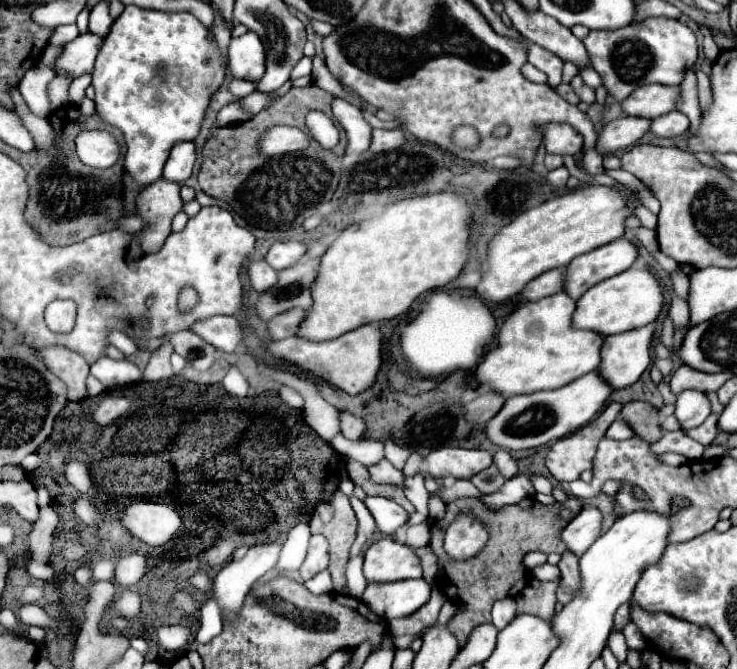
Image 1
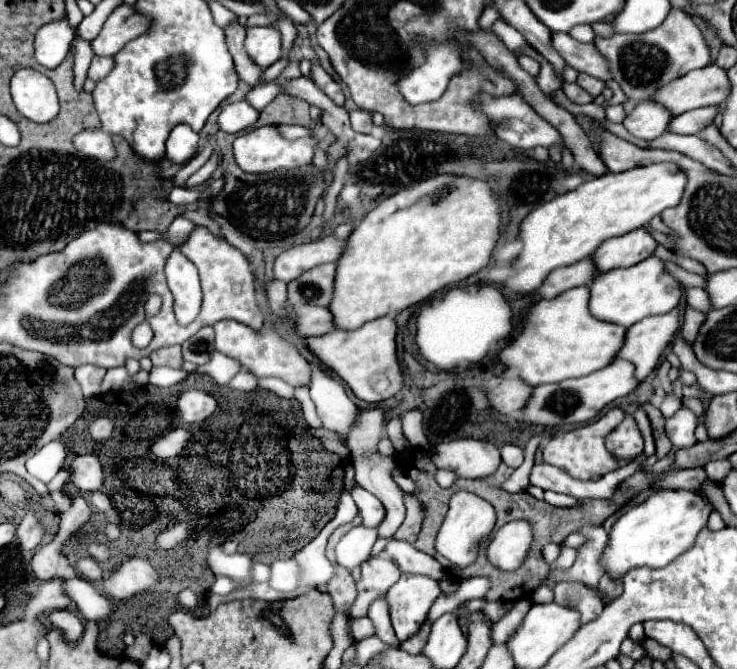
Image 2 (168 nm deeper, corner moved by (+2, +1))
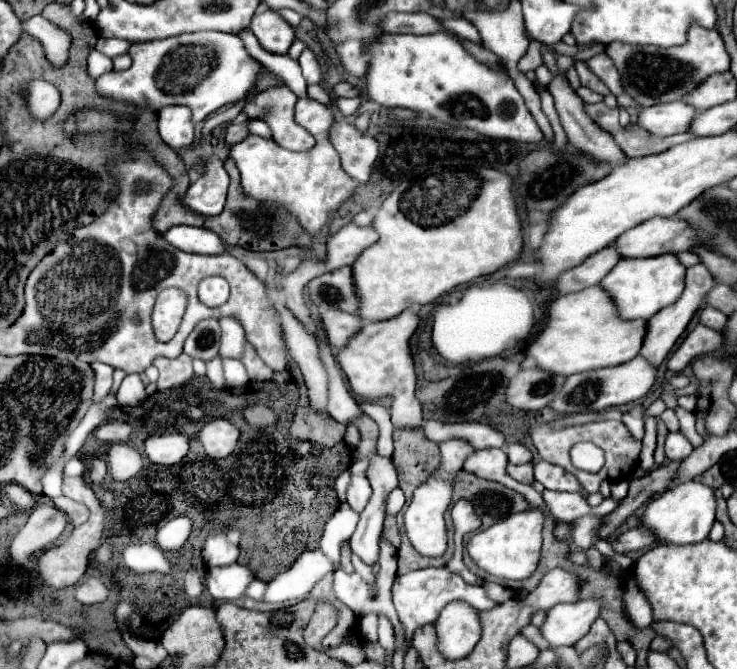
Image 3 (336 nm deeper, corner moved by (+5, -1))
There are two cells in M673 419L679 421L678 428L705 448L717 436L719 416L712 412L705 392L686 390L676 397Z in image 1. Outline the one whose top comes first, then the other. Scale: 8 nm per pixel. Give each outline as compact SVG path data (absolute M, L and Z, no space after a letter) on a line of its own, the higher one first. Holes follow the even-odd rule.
M686 390L676 397L677 402L673 419L679 421L678 428L684 432L699 427L712 413L709 399L705 392Z
M712 412L699 427L687 430L686 434L706 448L713 443L717 436L718 420L719 416Z

